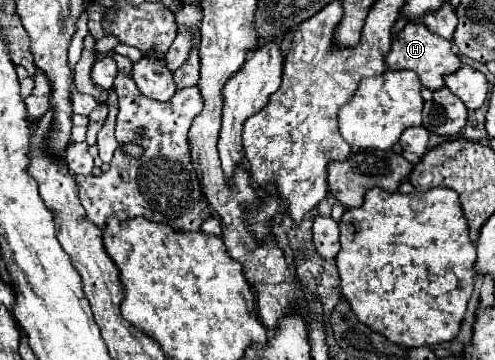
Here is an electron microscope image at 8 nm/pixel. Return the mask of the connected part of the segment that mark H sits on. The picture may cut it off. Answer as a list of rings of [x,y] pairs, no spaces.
[[[408,22],[394,38],[390,52],[386,54],[386,66],[390,70],[414,70],[424,88],[438,90],[444,86],[444,76],[460,68],[460,58],[452,52],[452,42],[430,32],[422,22]]]

